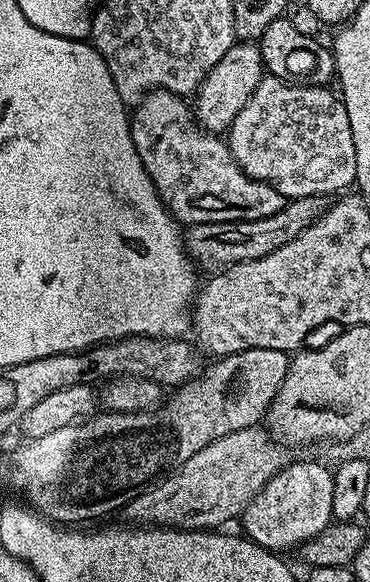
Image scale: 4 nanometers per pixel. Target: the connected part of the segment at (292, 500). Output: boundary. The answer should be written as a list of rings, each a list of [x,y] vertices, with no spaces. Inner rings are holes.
[[[314,461],[289,462],[250,501],[242,516],[243,534],[253,543],[273,553],[285,553],[310,541],[333,522],[334,473]]]

